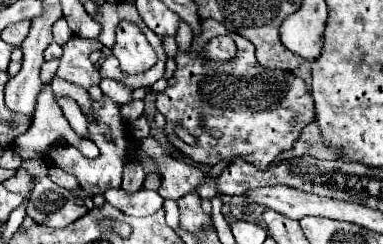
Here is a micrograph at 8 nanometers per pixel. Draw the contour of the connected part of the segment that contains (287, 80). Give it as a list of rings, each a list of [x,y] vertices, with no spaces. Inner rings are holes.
[[[214,19],[204,21],[204,33],[194,37],[190,53],[178,53],[174,79],[176,85],[158,95],[156,109],[166,117],[164,133],[170,145],[198,165],[214,167],[224,159],[256,155],[256,167],[266,169],[276,155],[294,147],[302,129],[314,119],[314,101],[306,83],[290,71],[264,69],[256,59],[254,45],[238,33],[230,33]],[[216,35],[232,35],[238,47],[234,59],[202,59],[202,49]],[[202,117],[206,117],[206,125],[200,125]],[[176,123],[182,123],[196,137],[194,145],[186,145],[174,135]],[[208,129],[220,129],[222,137],[214,139]]]

